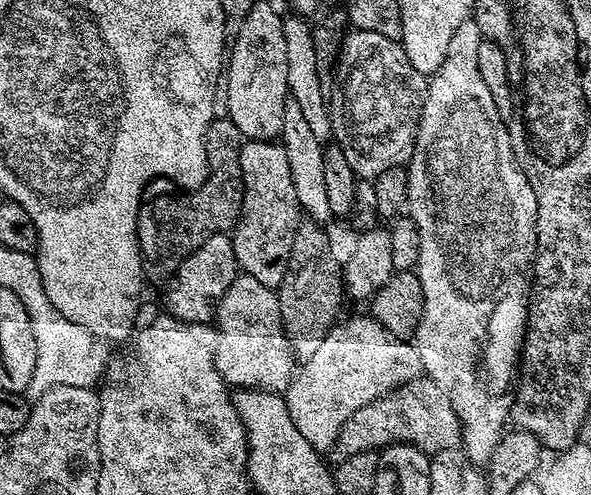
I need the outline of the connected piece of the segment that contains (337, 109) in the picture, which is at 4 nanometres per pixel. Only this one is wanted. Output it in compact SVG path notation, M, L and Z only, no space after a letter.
M357 29L351 30L345 36L340 67L340 78L337 80L336 90L329 96L328 106L333 142L337 143L344 157L348 157L348 165L352 165L355 175L366 181L375 180L386 170L406 167L414 155L418 121L426 103L427 76L418 72L412 61L408 61L408 53L399 40Z

